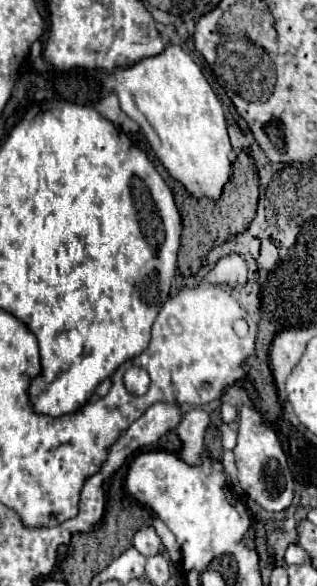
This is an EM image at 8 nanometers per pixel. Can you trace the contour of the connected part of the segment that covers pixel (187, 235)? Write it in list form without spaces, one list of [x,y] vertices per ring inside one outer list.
[[[241,151],[233,165],[233,177],[231,177],[229,185],[225,185],[225,193],[221,195],[221,199],[207,201],[207,199],[193,199],[189,193],[185,193],[183,185],[179,181],[175,181],[157,159],[155,159],[155,167],[157,167],[159,175],[165,179],[165,183],[171,187],[177,209],[181,213],[181,221],[183,221],[181,247],[179,247],[179,271],[185,277],[197,275],[197,271],[201,269],[201,265],[207,259],[207,253],[211,251],[213,245],[221,245],[221,241],[229,241],[231,237],[243,233],[249,227],[249,223],[253,221],[255,211],[257,211],[257,199],[259,199],[257,169],[253,165],[249,151]]]

